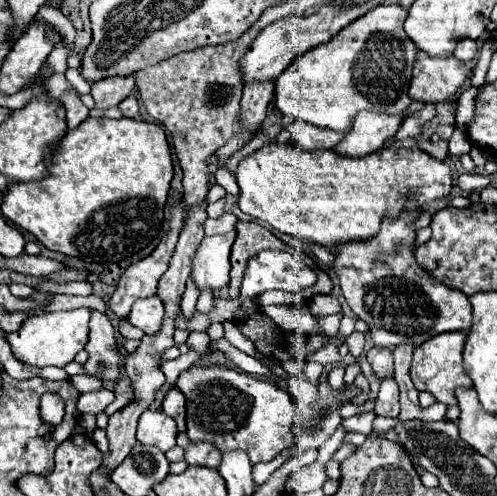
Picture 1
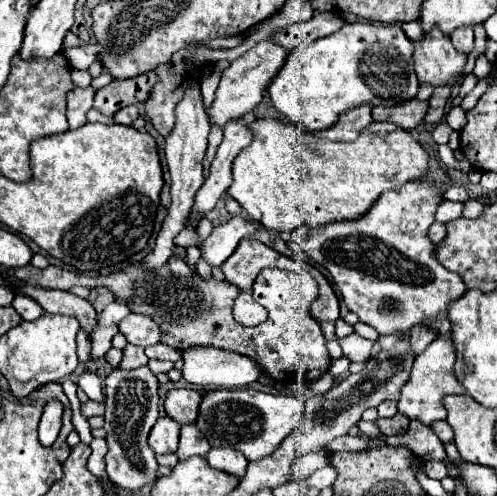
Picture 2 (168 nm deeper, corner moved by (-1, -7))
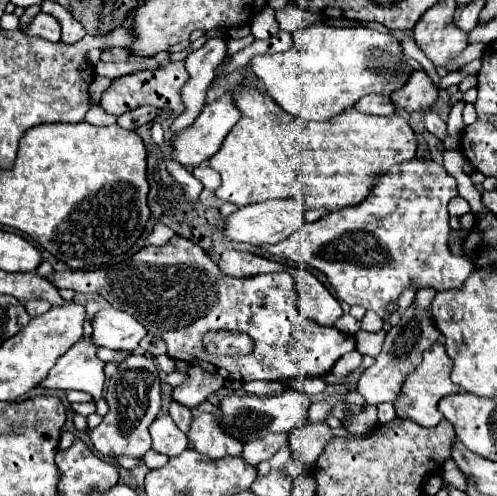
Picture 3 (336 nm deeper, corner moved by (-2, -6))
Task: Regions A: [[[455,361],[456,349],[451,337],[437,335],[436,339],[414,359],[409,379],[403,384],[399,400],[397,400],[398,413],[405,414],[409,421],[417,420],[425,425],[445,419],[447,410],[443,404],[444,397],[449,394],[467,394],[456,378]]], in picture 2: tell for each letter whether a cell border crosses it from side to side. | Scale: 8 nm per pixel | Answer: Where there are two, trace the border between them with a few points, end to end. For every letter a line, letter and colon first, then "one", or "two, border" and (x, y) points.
A: one

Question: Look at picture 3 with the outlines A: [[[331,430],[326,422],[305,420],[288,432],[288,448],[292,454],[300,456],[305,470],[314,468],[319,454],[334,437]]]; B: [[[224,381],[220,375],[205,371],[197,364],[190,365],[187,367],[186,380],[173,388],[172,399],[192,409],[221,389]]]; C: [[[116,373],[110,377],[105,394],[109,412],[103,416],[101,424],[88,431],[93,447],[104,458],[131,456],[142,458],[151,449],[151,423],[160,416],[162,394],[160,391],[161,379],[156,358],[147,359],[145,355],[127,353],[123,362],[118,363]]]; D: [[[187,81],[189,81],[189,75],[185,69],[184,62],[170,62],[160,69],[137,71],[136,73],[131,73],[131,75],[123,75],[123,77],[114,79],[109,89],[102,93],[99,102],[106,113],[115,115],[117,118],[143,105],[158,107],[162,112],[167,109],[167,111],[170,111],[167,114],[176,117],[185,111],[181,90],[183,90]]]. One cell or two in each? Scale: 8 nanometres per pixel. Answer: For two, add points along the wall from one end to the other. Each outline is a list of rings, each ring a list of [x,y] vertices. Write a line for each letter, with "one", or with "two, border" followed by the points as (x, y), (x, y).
A: one
B: one
C: one
D: one

